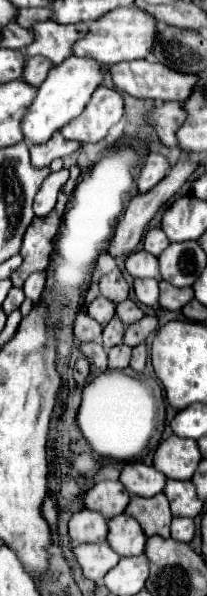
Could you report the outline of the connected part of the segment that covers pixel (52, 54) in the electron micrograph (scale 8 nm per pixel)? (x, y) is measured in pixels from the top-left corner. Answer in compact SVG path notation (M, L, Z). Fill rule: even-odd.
M41 21L33 25L33 43L23 49L27 57L43 55L53 65L63 63L71 55L71 45L87 35L87 23L59 25L53 21Z

